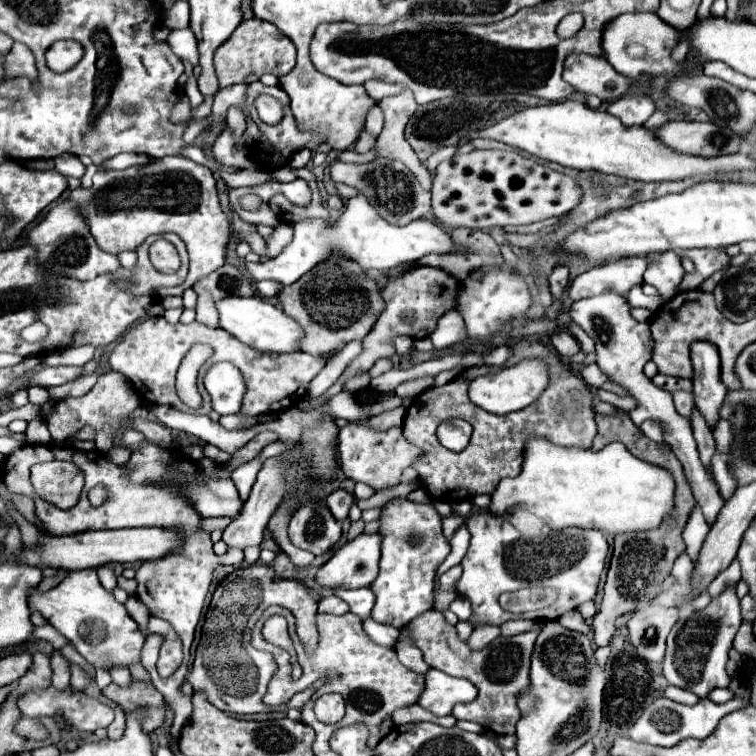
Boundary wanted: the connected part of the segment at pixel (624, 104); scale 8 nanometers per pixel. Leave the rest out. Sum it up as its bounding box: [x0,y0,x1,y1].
[606,77,654,125]

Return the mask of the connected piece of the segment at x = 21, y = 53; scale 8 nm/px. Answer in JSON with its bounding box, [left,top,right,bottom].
[6,43,36,81]

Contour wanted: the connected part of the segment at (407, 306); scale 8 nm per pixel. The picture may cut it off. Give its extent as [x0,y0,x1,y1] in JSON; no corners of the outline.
[317,265,458,400]

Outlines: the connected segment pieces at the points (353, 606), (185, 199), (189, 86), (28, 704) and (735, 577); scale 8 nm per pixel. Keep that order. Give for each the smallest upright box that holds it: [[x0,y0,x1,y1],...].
[[334,587,374,619],[68,155,228,297],[184,61,203,108],[16,687,114,739],[708,559,740,597]]

